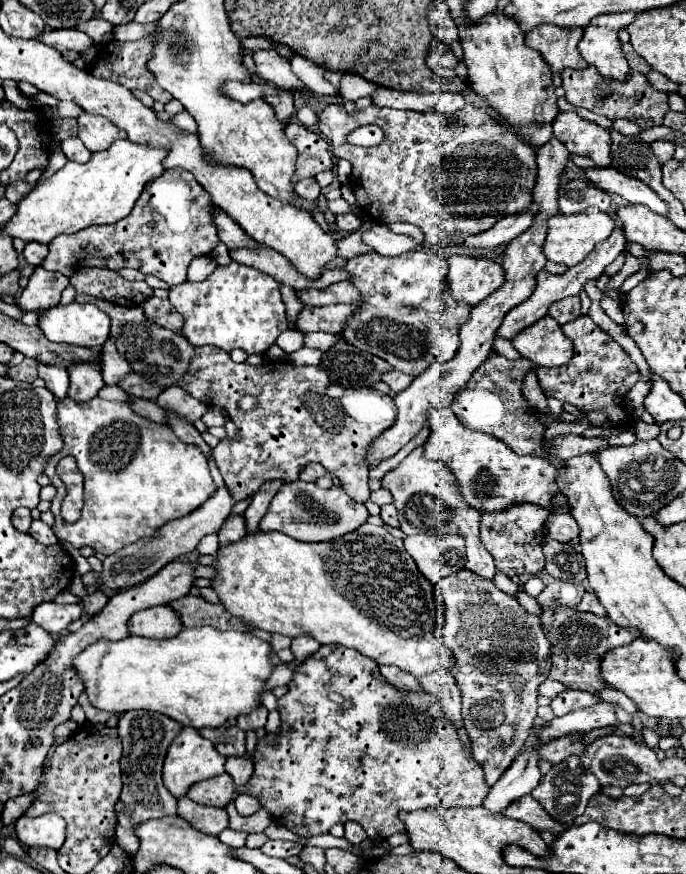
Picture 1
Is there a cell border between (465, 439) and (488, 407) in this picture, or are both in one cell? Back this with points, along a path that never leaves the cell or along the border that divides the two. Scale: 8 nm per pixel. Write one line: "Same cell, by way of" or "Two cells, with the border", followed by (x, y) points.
Two cells, with the border (450, 407), (466, 428), (485, 432), (499, 438), (516, 454), (520, 456), (546, 456)

